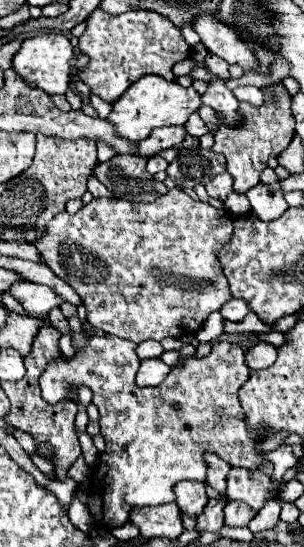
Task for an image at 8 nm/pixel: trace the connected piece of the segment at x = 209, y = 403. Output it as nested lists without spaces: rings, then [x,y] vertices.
[[[73,331],[71,339],[73,339],[75,355],[71,359],[65,357],[53,359],[43,371],[43,375],[39,377],[39,387],[41,387],[41,397],[47,403],[59,403],[61,399],[67,399],[71,389],[89,387],[93,391],[93,405],[97,405],[101,413],[99,425],[107,449],[101,453],[99,467],[97,467],[97,479],[103,485],[91,485],[87,507],[91,509],[93,517],[101,525],[115,527],[127,523],[131,507],[137,505],[141,507],[141,505],[171,503],[175,499],[173,487],[183,479],[205,481],[207,463],[203,459],[203,453],[207,451],[213,451],[231,467],[239,467],[247,471],[257,471],[267,465],[265,453],[259,449],[259,445],[263,441],[261,437],[267,437],[269,429],[263,427],[251,435],[237,397],[237,391],[249,373],[249,367],[245,363],[245,351],[239,345],[227,341],[213,343],[213,349],[207,357],[187,357],[183,359],[181,365],[173,367],[169,379],[165,379],[163,385],[137,387],[133,379],[137,375],[140,359],[135,352],[137,347],[135,343],[119,339],[109,333],[103,337],[97,335],[85,337]]]

